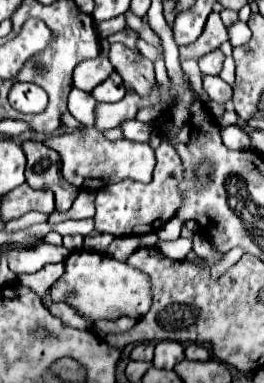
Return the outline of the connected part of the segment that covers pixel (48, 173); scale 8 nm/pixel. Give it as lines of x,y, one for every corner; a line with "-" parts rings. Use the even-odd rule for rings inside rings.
27,140
23,142
23,152
27,156
25,178
35,190
49,188
55,194
55,206
59,212
67,212
79,194
79,188
65,184
61,172
61,158
55,150
47,148
43,142

